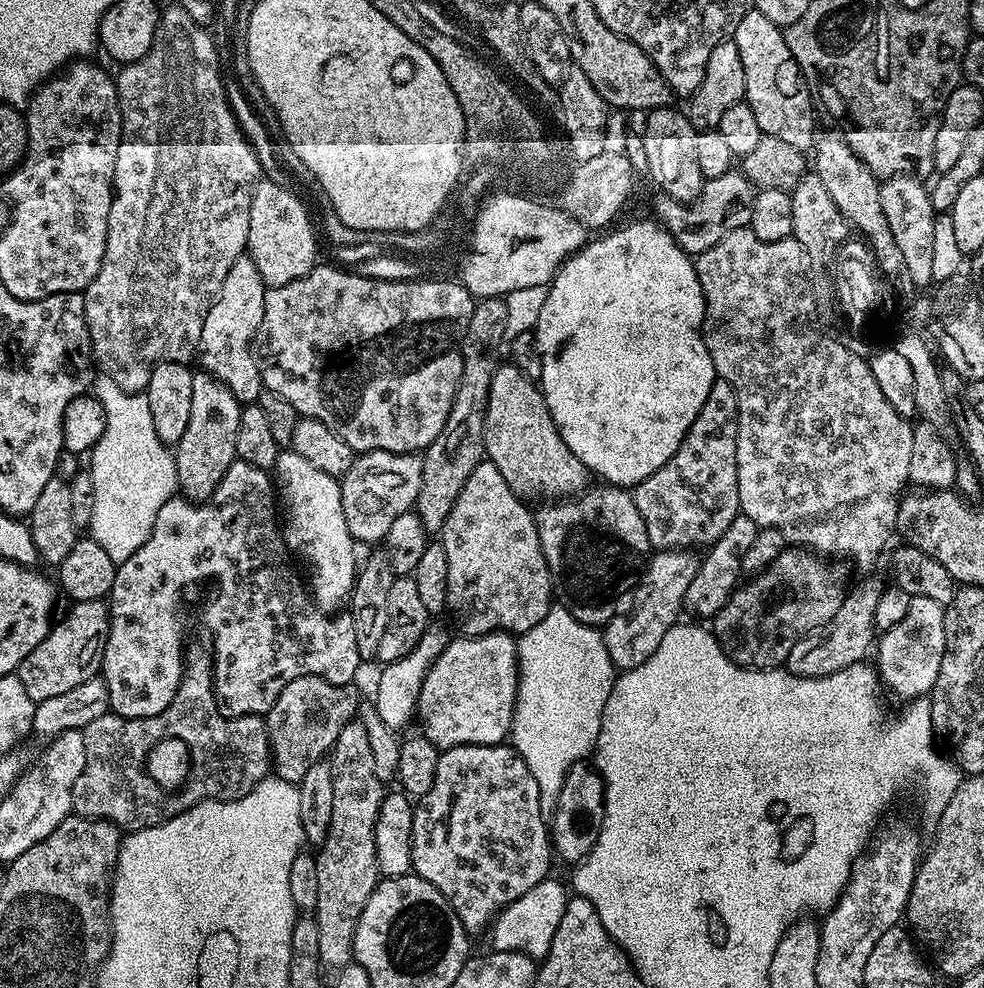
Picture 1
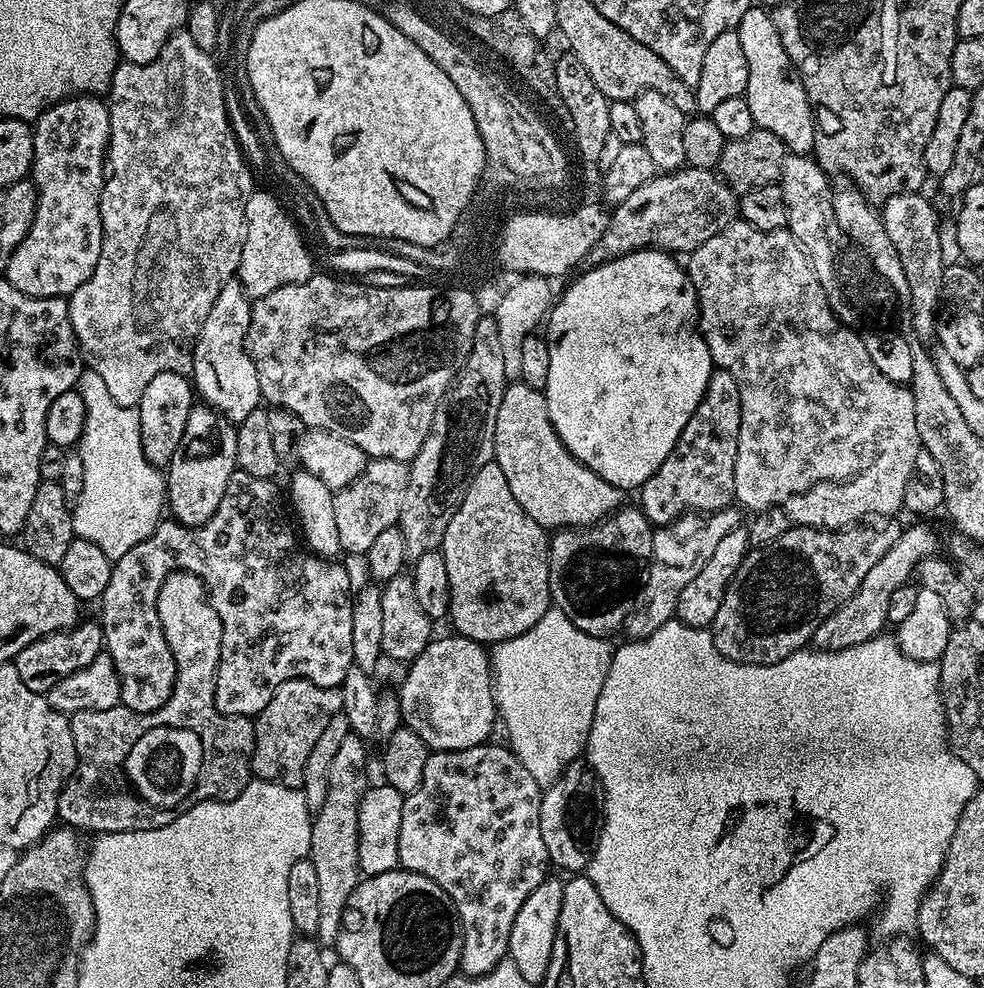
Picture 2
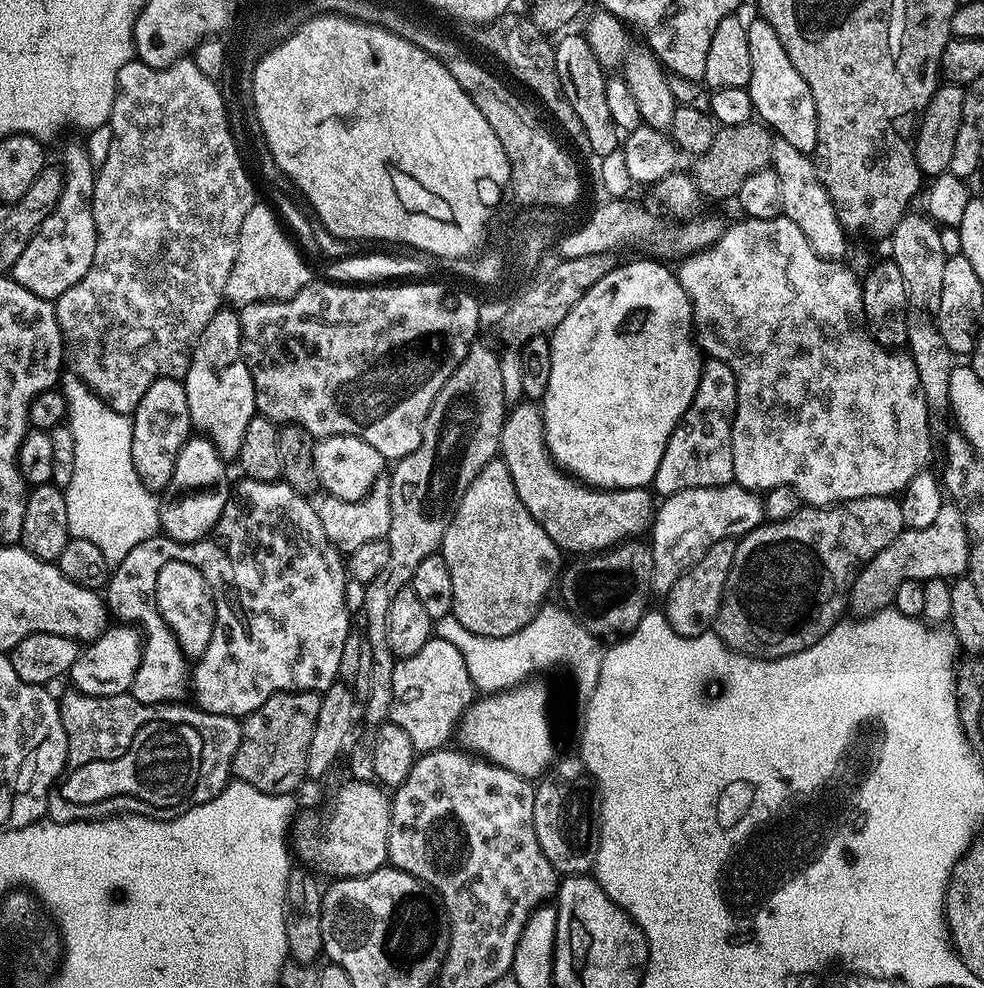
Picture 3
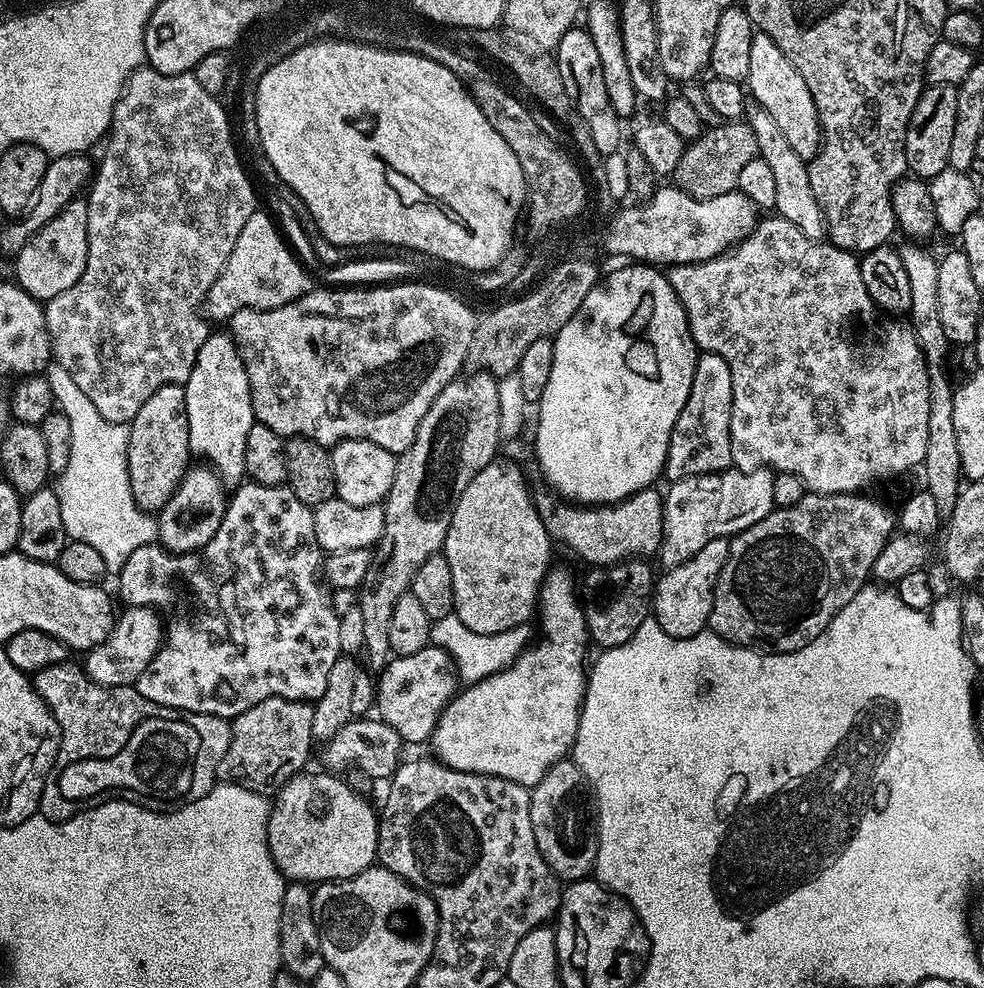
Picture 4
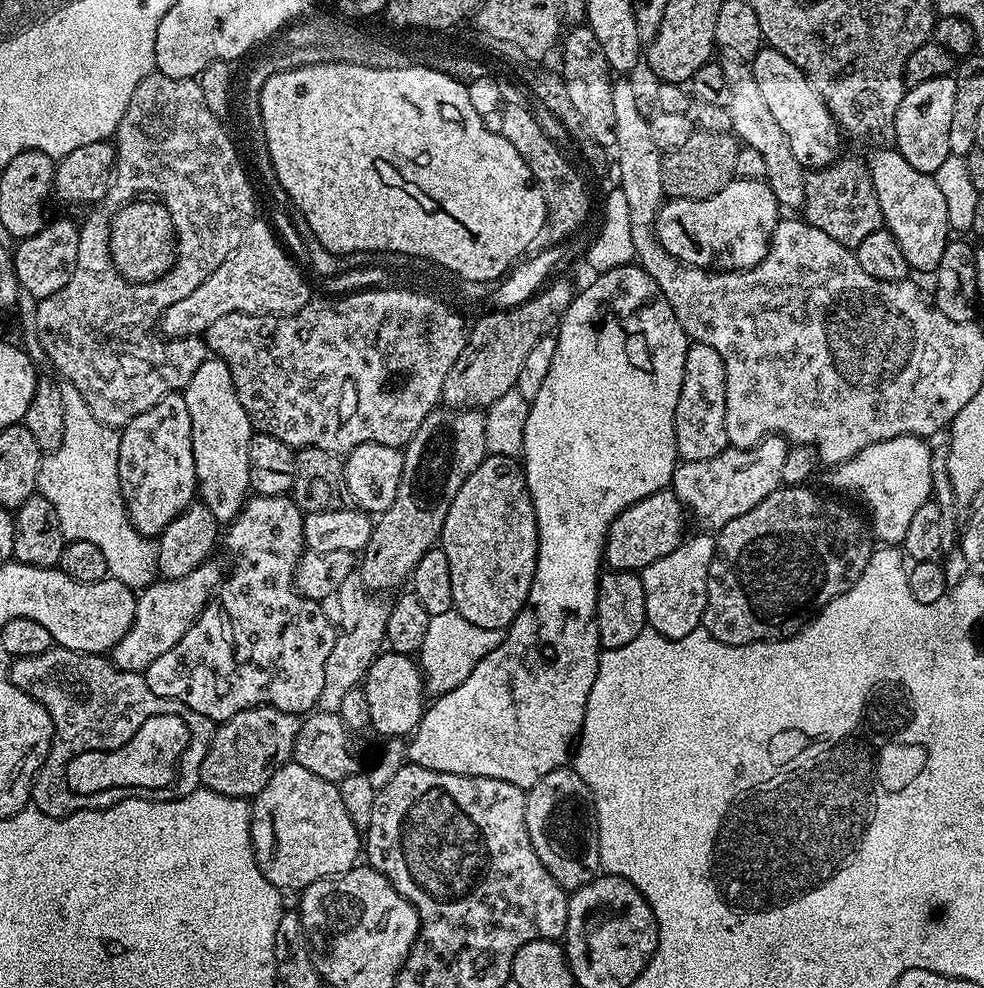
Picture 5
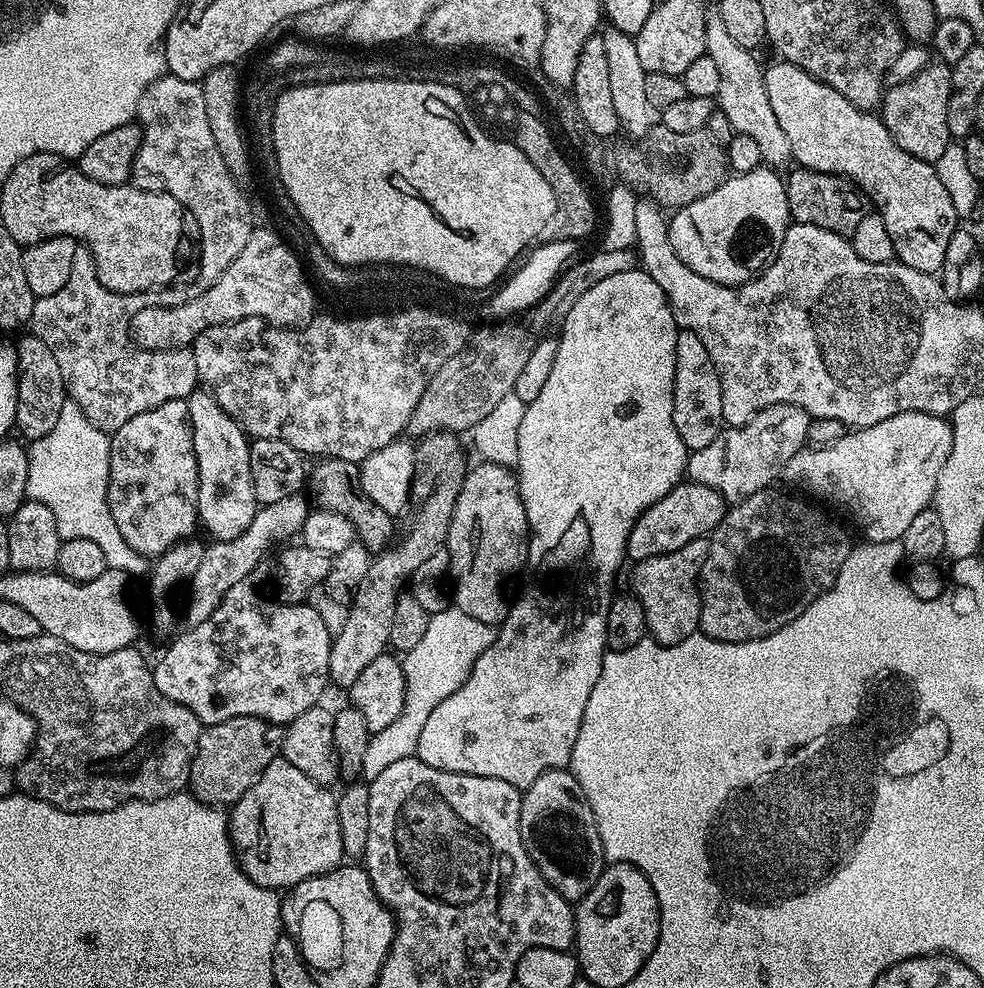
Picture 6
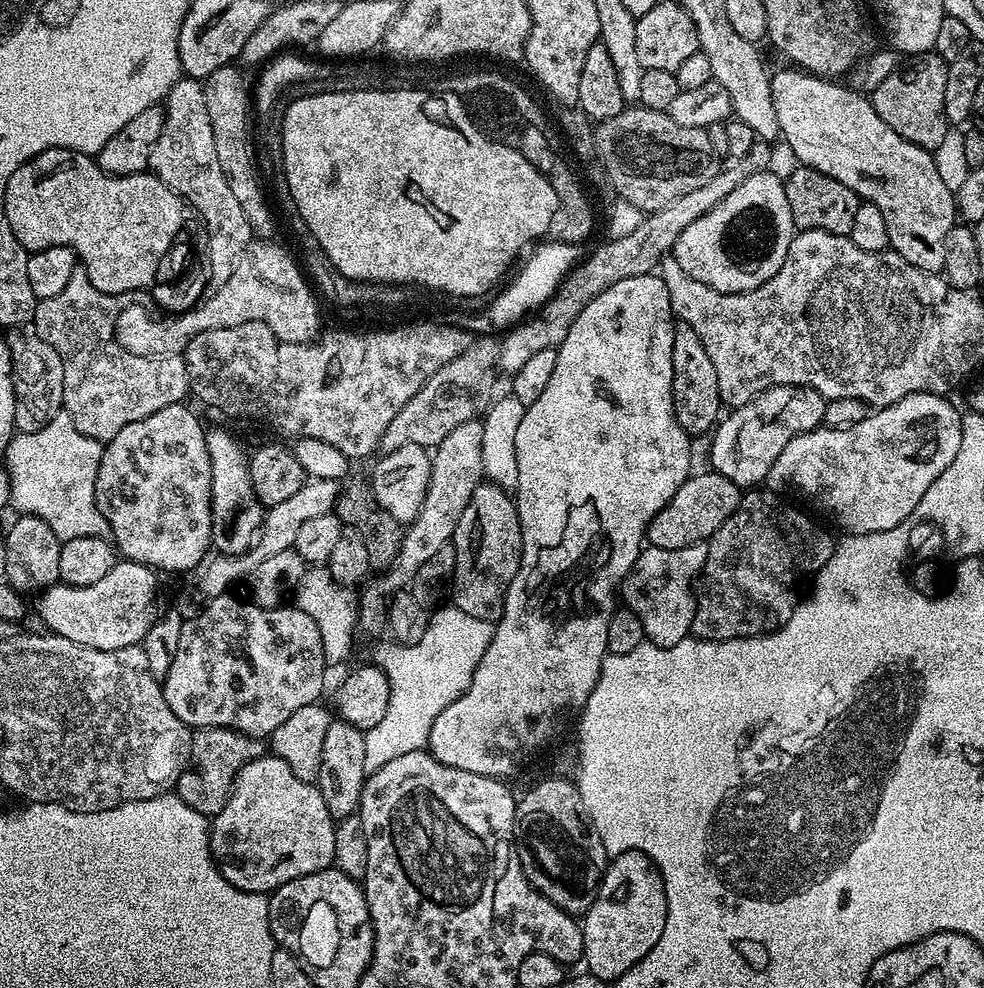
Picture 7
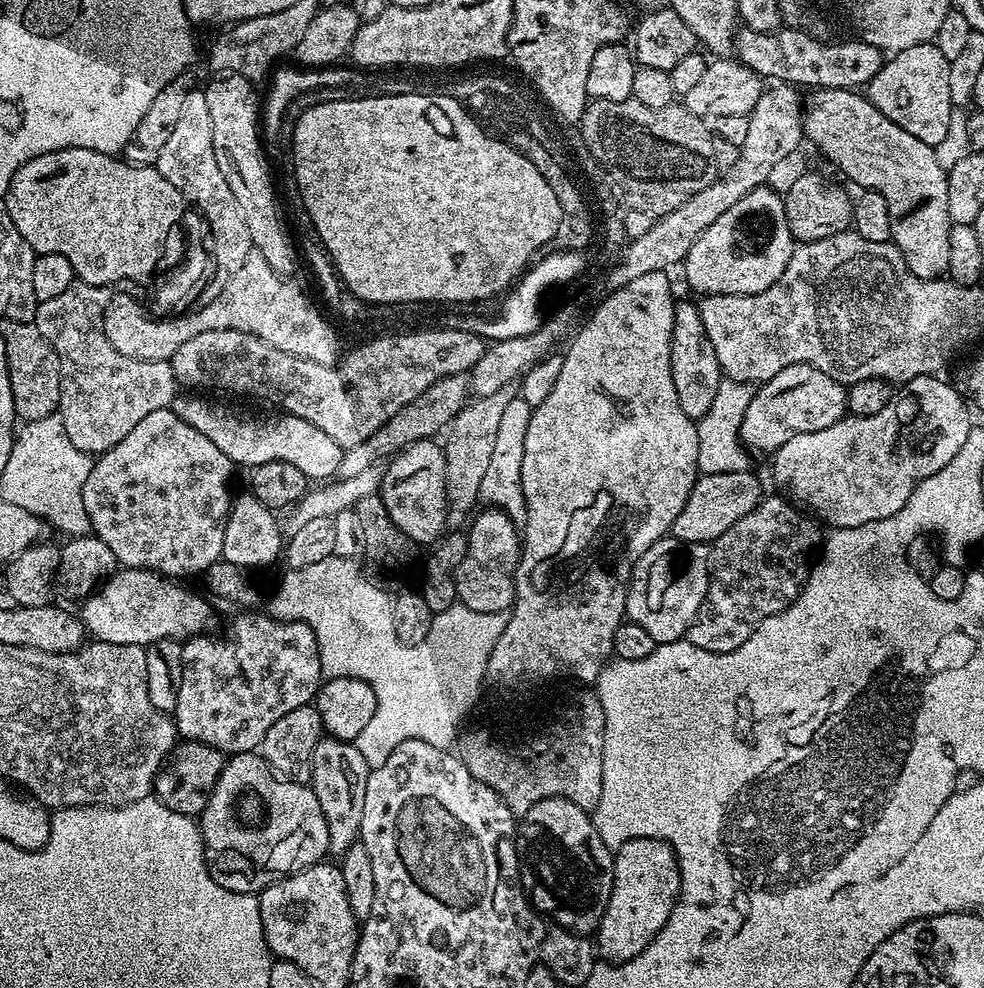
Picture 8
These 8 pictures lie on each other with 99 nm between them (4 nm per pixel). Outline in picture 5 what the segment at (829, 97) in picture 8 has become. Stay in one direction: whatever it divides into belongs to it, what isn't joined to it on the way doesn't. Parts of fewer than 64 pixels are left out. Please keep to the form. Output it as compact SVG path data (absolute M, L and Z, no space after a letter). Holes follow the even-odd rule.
M767 46L761 47L760 51L750 61L754 79L758 82L758 90L762 90L766 106L778 126L782 126L782 134L790 141L790 150L794 150L794 158L805 170L825 168L834 159L836 147L840 144L842 129L832 116L832 111L824 105L824 100L808 84L807 78L778 50ZM892 146L873 154L870 171L878 206L884 215L884 227L898 242L905 265L920 272L935 273L938 262L942 262L942 250L946 250L950 239L946 201L942 199L942 190L938 190L935 175L914 170Z

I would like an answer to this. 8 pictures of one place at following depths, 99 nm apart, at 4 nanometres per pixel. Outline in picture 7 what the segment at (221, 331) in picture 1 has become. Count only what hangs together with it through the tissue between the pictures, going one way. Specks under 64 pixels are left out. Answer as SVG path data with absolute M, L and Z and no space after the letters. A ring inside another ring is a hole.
M209 427L205 431L212 475L212 548L222 556L237 556L248 551L260 534L266 511L254 494L248 469L249 453L236 445L232 436Z

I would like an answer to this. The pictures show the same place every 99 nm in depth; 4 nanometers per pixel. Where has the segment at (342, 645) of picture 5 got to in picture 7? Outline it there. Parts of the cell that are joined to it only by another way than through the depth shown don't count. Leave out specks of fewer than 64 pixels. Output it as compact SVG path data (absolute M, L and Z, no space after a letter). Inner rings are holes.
M479 419L462 422L462 426L456 426L454 430L450 430L450 434L446 434L446 438L442 438L442 442L437 444L431 453L432 474L430 476L430 486L426 490L426 498L422 502L422 510L418 514L418 518L404 528L402 546L398 550L398 554L394 558L392 565L383 569L377 575L380 576L377 580L369 579L363 585L363 588L365 587L364 593L359 593L358 624L361 629L364 630L365 628L366 631L372 632L379 624L381 627L388 618L389 598L395 596L397 592L405 591L411 585L414 574L418 574L418 566L425 564L436 551L442 550L442 546L446 546L451 541L454 534L454 526L458 526L458 518L462 518L462 510L466 510L466 502L470 502L474 490L482 483L482 477L484 476L484 467L482 466L483 429L484 425Z

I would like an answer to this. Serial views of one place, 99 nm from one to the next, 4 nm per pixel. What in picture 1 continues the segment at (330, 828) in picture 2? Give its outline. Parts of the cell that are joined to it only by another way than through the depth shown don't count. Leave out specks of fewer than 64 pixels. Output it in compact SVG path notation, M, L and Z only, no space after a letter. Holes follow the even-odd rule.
M359 722L348 724L342 734L338 734L336 745L330 753L330 763L334 778L334 810L330 814L330 830L315 853L318 866L318 902L314 915L318 922L318 954L321 965L325 969L339 970L353 963L352 936L356 933L356 920L381 879L380 868L376 865L374 830L386 795L386 784L378 778L378 774L374 774L370 734L366 734L366 726Z

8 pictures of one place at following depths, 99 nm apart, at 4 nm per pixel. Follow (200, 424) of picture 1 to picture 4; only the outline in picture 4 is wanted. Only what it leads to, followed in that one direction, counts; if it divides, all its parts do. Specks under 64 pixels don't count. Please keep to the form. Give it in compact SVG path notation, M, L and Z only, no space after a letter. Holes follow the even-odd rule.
M207 466L189 467L170 502L166 502L166 506L158 513L156 525L159 543L167 552L177 554L200 551L208 545L210 538L214 538L218 526L222 526L227 505L228 496L220 475Z

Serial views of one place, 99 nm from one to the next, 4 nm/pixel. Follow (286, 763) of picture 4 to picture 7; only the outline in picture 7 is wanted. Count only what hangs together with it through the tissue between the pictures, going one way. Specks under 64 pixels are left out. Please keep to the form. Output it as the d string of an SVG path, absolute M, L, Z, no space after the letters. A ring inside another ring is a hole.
M198 728L192 733L192 754L187 768L176 780L175 795L180 797L190 810L198 810L205 818L217 816L230 798L236 775L247 760L257 760L265 755L263 739L253 738L232 728Z

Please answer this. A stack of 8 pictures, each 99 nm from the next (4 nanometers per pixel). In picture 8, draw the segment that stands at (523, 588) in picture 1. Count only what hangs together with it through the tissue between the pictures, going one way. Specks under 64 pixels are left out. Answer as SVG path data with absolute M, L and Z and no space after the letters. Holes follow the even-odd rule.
M488 506L483 510L485 512L477 511L471 517L472 525L470 520L466 528L468 545L466 556L462 558L462 563L458 565L456 571L456 599L470 610L478 610L478 614L507 613L516 598L516 568L520 565L522 536L518 531L517 523L511 520L501 508Z

